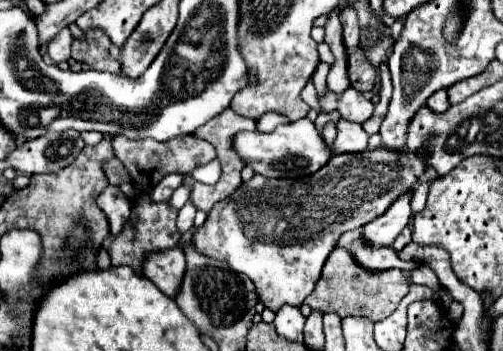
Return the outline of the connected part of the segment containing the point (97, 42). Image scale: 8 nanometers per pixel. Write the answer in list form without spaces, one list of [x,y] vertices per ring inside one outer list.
[[[100,29],[85,32],[85,39],[73,41],[73,59],[87,63],[91,69],[99,71],[109,71],[109,73],[119,73],[121,71],[121,61],[113,59],[109,55],[109,48],[112,43]]]

